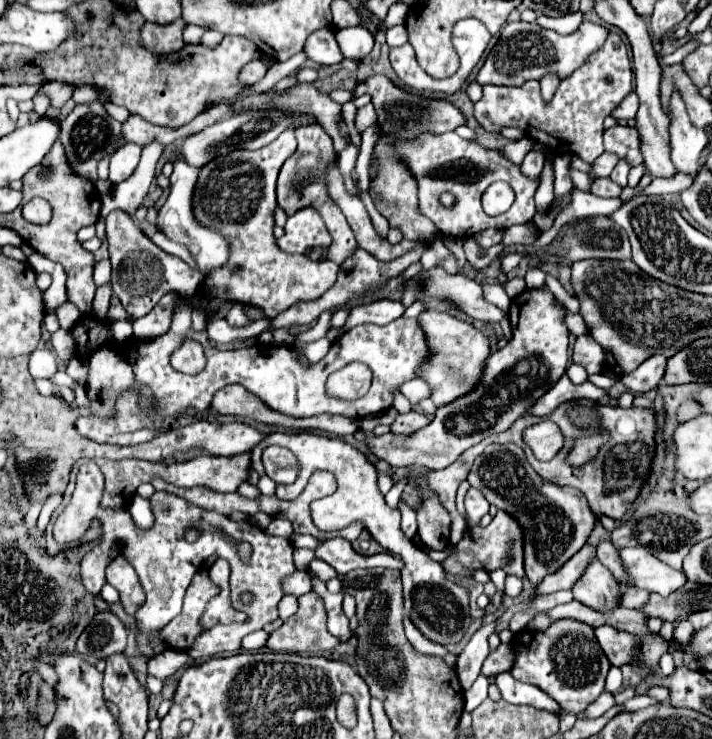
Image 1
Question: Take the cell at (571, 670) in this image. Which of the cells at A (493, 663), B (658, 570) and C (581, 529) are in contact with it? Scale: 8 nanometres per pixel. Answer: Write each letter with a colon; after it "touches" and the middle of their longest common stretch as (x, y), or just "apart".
A: touches (513, 656)
B: apart
C: apart

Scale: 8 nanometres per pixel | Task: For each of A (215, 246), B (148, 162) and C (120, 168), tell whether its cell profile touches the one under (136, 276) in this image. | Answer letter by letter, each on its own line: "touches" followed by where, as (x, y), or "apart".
A: touches (200, 272)
B: touches (118, 209)
C: apart

